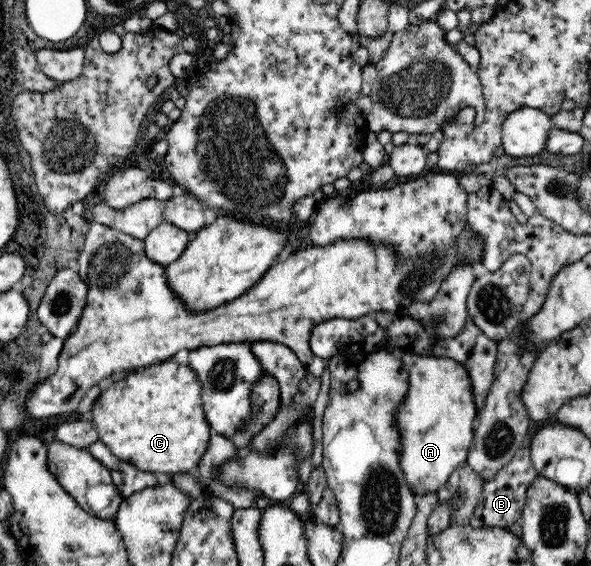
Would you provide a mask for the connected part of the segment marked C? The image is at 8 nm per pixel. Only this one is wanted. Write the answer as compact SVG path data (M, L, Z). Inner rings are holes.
M163 362L159 366L147 366L139 372L125 376L125 380L115 382L107 388L91 410L91 418L97 424L99 438L105 442L114 456L131 462L139 470L152 473L163 472L170 476L177 473L189 473L193 466L201 460L209 444L209 424L203 412L201 400L201 382L195 376L195 370L189 366L181 366L177 362Z

